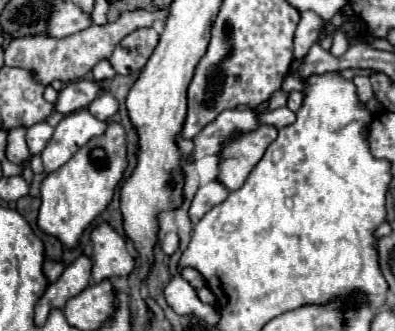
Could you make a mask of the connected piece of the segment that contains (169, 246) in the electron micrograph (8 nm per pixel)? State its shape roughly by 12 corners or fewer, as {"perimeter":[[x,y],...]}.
{"perimeter":[[175,232],[163,234],[161,250],[173,254],[179,246]]}

